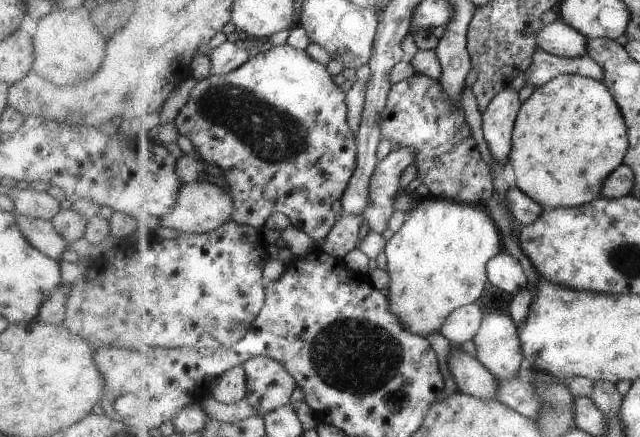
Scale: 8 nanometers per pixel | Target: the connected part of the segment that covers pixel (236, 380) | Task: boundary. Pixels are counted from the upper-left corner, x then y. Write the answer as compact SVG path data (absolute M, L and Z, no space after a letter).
M242 364L227 370L212 383L211 395L224 404L234 404L246 397L248 381Z

